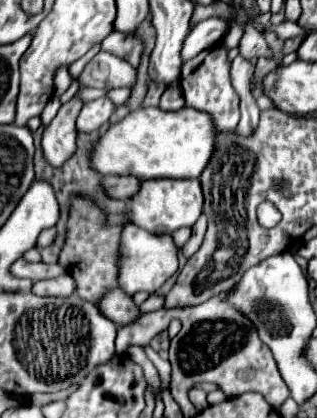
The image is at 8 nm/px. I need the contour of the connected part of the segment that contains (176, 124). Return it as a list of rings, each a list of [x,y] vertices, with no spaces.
[[[141,107],[129,113],[123,121],[111,125],[111,129],[99,139],[93,149],[91,165],[101,175],[137,175],[139,179],[157,179],[157,177],[173,177],[173,179],[191,179],[199,177],[201,171],[213,157],[217,145],[217,127],[211,115],[203,111],[193,111],[193,107],[183,107],[179,111],[163,111],[159,107]]]

